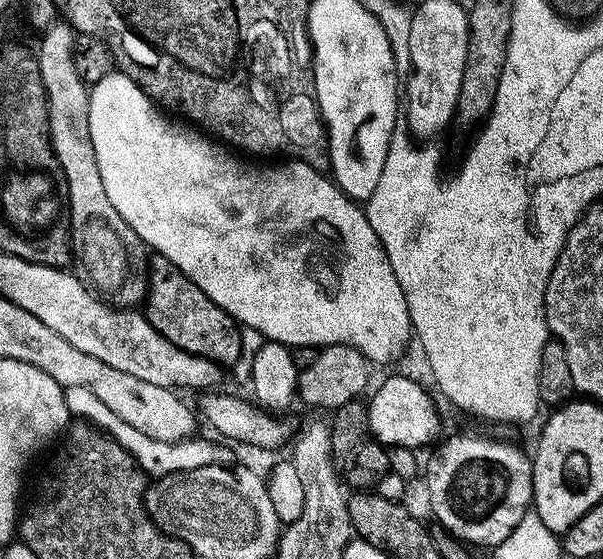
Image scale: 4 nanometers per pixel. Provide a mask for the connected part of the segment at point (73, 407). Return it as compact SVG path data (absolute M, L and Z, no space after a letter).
M67 386L64 389L64 399L66 400L68 411L71 415L82 417L79 419L87 420L91 425L106 431L140 466L140 469L157 478L162 475L173 474L175 471L192 471L194 468L210 467L210 466L228 466L235 463L234 452L230 448L231 445L219 442L216 444L210 440L193 436L178 442L168 442L162 440L154 440L153 437L145 436L136 428L126 424L121 417L114 412L110 412L106 404L102 400L98 400L98 396L90 392L88 388Z

